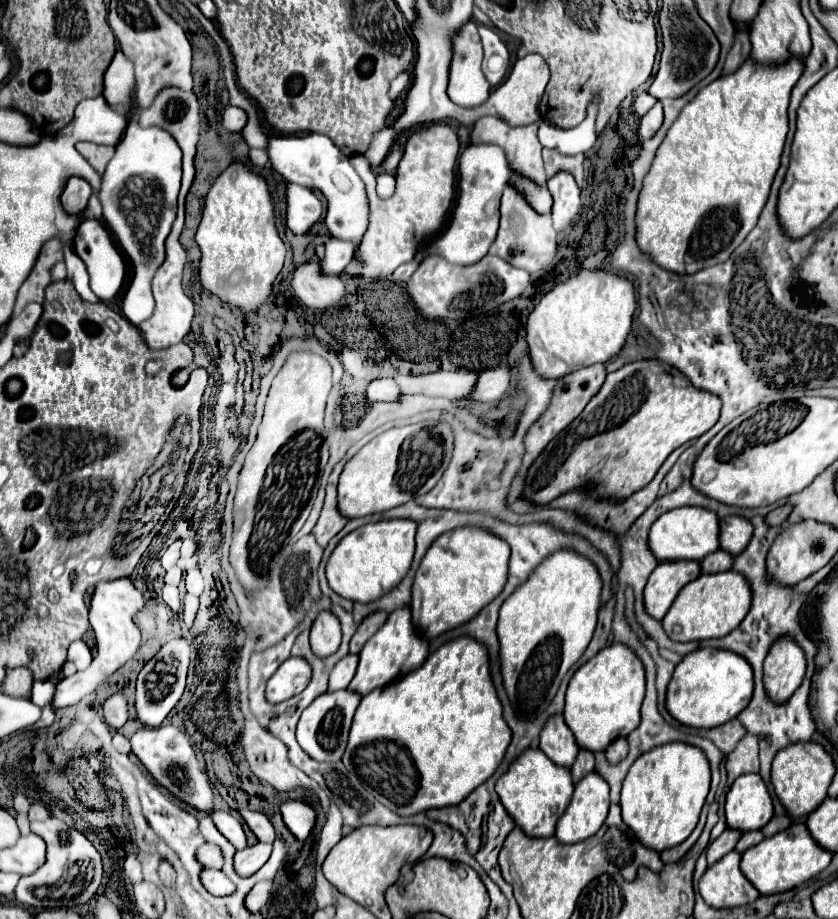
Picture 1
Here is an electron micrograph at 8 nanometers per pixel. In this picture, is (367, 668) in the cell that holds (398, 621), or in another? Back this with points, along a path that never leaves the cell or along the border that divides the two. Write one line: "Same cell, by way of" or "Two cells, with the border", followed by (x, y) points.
Same cell, by way of (402, 639), (387, 652), (381, 662)

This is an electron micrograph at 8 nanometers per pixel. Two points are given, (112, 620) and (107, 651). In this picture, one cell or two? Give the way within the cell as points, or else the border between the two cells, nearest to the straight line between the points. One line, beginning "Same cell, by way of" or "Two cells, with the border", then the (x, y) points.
Same cell, by way of (120, 638)

